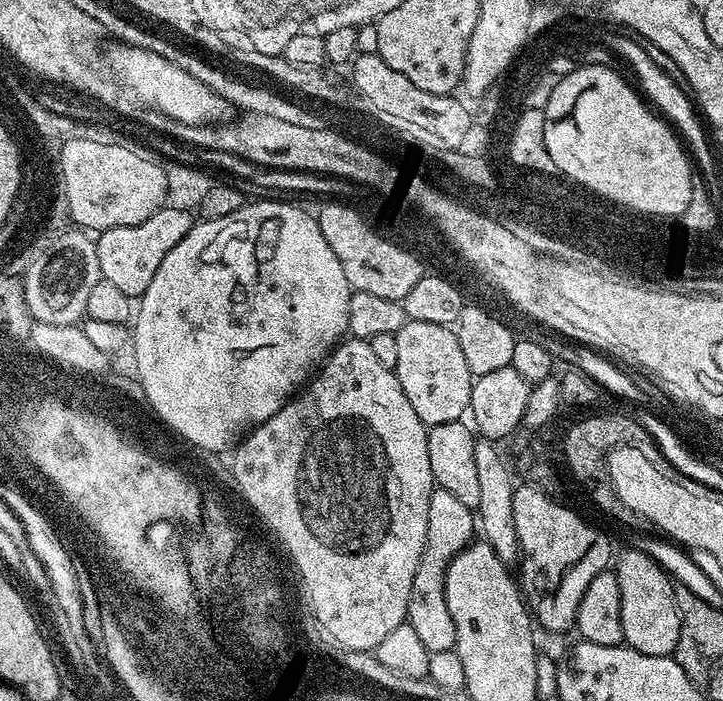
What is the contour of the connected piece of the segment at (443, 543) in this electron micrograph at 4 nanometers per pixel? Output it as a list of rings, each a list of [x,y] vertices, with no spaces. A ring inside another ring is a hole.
[[[436,488],[430,498],[430,506],[426,514],[426,542],[422,550],[422,558],[418,562],[418,570],[414,574],[406,617],[406,623],[414,626],[422,646],[426,646],[429,654],[454,648],[456,631],[452,625],[448,607],[444,605],[444,570],[462,549],[473,543],[473,540],[473,509],[462,506],[462,502],[458,502],[446,490]]]

